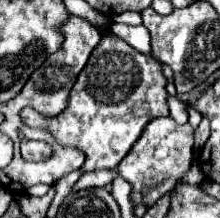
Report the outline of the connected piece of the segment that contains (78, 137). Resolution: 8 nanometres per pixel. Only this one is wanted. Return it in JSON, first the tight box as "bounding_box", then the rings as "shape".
{"bounding_box":[21,31,169,173],"shape":[[[107,31],[99,47],[91,53],[85,69],[79,73],[67,109],[53,119],[43,119],[35,109],[25,109],[21,111],[21,119],[29,127],[47,127],[61,145],[81,149],[87,155],[81,167],[83,173],[115,169],[141,137],[145,125],[151,119],[169,115],[165,87],[167,79],[157,59],[133,49]]]}

